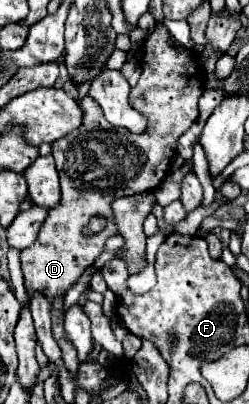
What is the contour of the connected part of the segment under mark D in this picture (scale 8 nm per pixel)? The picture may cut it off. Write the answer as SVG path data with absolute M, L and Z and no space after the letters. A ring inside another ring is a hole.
M156 25L156 29L142 41L140 69L144 71L138 83L130 89L130 105L148 119L146 133L134 135L128 129L112 127L104 115L98 113L94 99L86 95L80 103L84 115L78 131L52 143L62 199L58 207L50 209L36 243L20 253L22 273L30 295L42 291L52 299L54 295L66 293L76 283L82 271L100 257L106 239L118 235L112 201L160 187L174 161L178 137L198 119L198 99L206 89L204 73L192 49L178 43L164 25ZM94 215L106 215L106 229L86 237L84 227Z

